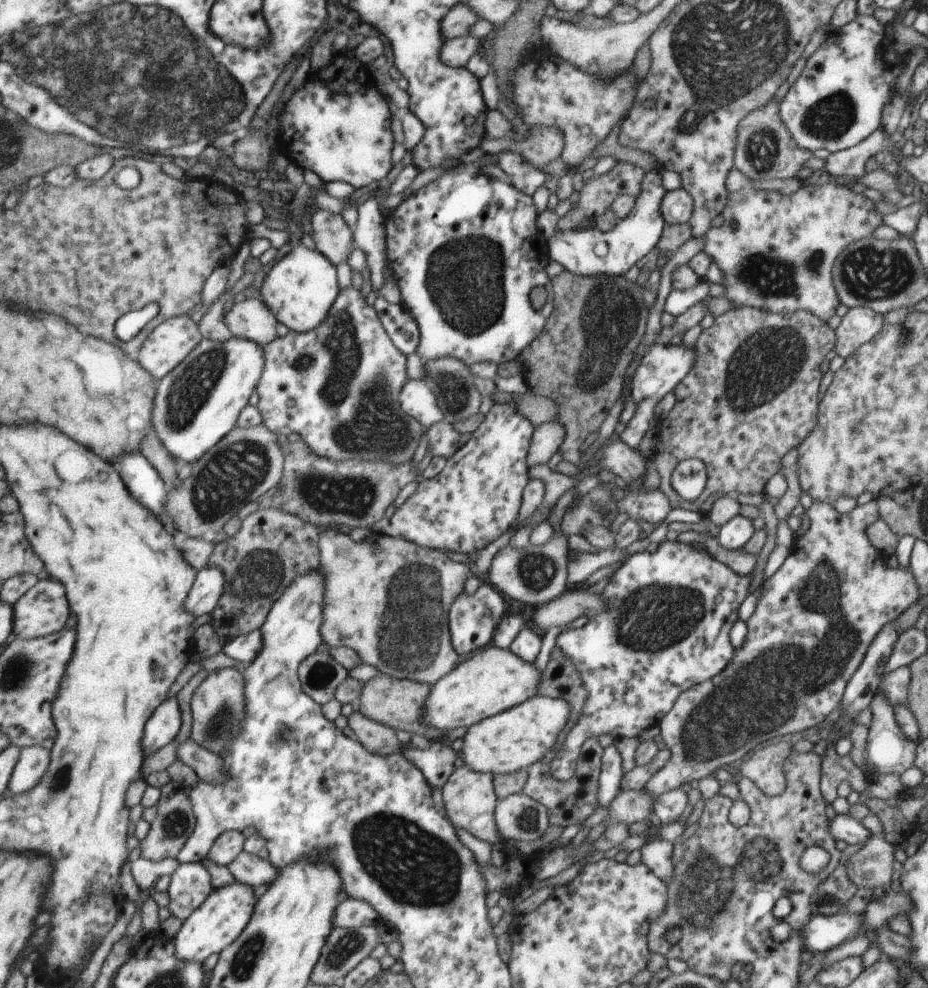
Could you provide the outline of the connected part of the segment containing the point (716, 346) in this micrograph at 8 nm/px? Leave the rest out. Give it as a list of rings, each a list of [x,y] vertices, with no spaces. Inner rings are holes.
[[[758,307],[731,309],[701,332],[692,347],[697,352],[694,366],[674,389],[674,408],[665,419],[652,423],[657,441],[652,459],[661,476],[659,490],[667,496],[672,509],[697,511],[698,502],[712,494],[765,492],[768,479],[780,473],[780,462],[786,452],[804,442],[817,427],[820,364],[834,348],[834,342],[837,342],[834,330],[810,311],[778,314]],[[690,458],[699,458],[707,466],[707,485],[696,501],[685,501],[670,482],[677,464]]]

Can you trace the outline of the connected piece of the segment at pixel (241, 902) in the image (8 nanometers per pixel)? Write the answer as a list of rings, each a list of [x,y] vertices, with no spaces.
[[[240,881],[224,888],[216,888],[210,898],[183,923],[183,928],[177,936],[179,957],[187,961],[203,961],[212,954],[224,952],[249,927],[259,902],[254,887]]]

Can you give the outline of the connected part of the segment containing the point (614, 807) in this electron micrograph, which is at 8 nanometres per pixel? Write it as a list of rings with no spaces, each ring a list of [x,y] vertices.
[[[646,789],[639,792],[622,791],[609,804],[609,817],[606,826],[617,822],[631,825],[633,822],[644,820],[652,815],[654,802],[655,798],[649,795]]]

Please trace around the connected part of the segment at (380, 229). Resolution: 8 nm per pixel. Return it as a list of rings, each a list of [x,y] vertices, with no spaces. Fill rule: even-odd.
[[[364,197],[364,202],[357,207],[358,222],[355,228],[356,246],[366,254],[373,289],[385,284],[383,270],[388,264],[384,218],[379,209],[379,200],[380,197]]]

